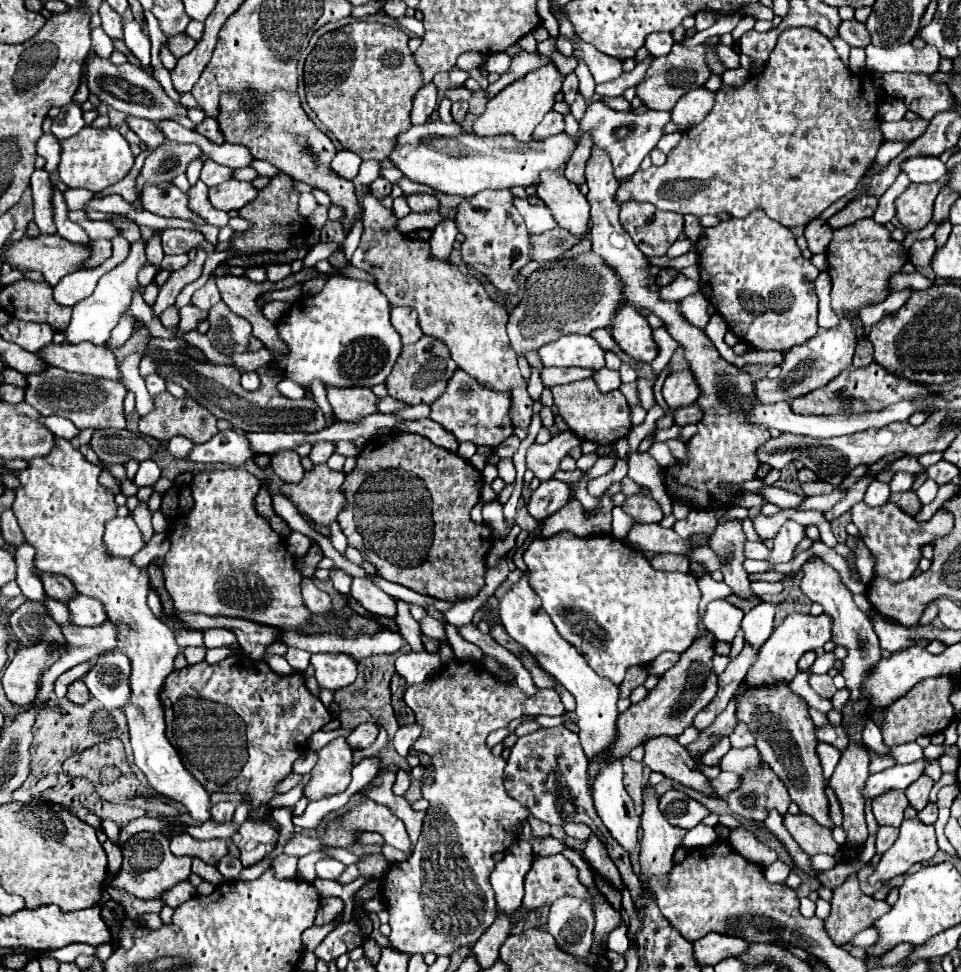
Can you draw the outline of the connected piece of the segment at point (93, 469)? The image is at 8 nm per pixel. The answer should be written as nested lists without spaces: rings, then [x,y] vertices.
[[[56,436],[48,456],[28,460],[28,468],[14,470],[14,476],[20,480],[20,486],[14,488],[16,500],[12,512],[26,542],[36,550],[38,570],[66,576],[78,594],[104,602],[110,620],[124,622],[118,650],[132,660],[132,706],[126,706],[124,712],[128,718],[134,764],[144,772],[148,784],[158,794],[184,804],[194,820],[210,820],[210,794],[184,768],[176,748],[164,734],[160,690],[174,672],[174,658],[182,648],[176,644],[174,632],[148,608],[148,574],[134,566],[130,558],[116,558],[106,552],[104,526],[116,516],[118,506],[114,504],[114,494],[98,484],[100,468],[88,462],[68,440]]]

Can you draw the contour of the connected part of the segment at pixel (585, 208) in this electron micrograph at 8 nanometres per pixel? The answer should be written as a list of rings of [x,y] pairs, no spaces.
[[[544,174],[544,178],[536,184],[536,190],[538,198],[542,198],[552,210],[552,216],[560,228],[582,240],[588,238],[590,204],[578,186],[572,186],[564,174]]]

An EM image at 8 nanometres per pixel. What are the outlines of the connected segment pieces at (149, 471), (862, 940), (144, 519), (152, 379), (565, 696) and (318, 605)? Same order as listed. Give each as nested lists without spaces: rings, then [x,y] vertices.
[[[153,460],[141,462],[133,482],[138,488],[152,486],[161,477],[161,470]]]
[[[872,926],[872,928],[868,928],[868,930],[862,930],[860,934],[856,934],[858,938],[852,938],[852,942],[850,944],[844,944],[844,948],[848,950],[850,946],[864,946],[864,948],[870,948],[870,946],[874,946],[876,942],[878,942],[878,930]]]
[[[138,502],[136,510],[132,512],[132,518],[138,522],[138,526],[140,526],[142,534],[144,534],[144,540],[148,542],[148,540],[152,538],[152,534],[154,534],[154,530],[152,530],[152,522],[150,522],[152,514],[150,514],[150,510],[148,510],[148,504],[146,504],[146,502]]]
[[[157,373],[150,374],[146,378],[146,388],[148,388],[150,396],[158,396],[158,394],[166,392],[166,382]]]
[[[557,683],[556,686],[554,686],[554,690],[556,690],[560,696],[560,699],[565,707],[565,710],[568,712],[574,711],[576,704],[574,696],[570,692],[568,692],[562,684]]]
[[[302,578],[302,596],[312,614],[324,614],[332,610],[330,596],[326,592],[320,592],[320,588],[316,588],[312,578]]]

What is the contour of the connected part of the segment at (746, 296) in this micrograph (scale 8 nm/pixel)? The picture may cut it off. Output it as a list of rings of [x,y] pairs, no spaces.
[[[754,210],[748,218],[730,218],[714,228],[706,230],[706,236],[698,240],[700,256],[700,292],[714,304],[718,314],[728,322],[728,328],[746,344],[756,350],[790,350],[796,344],[806,342],[818,330],[818,298],[814,294],[814,280],[818,268],[806,260],[786,226],[768,218],[764,210]]]

